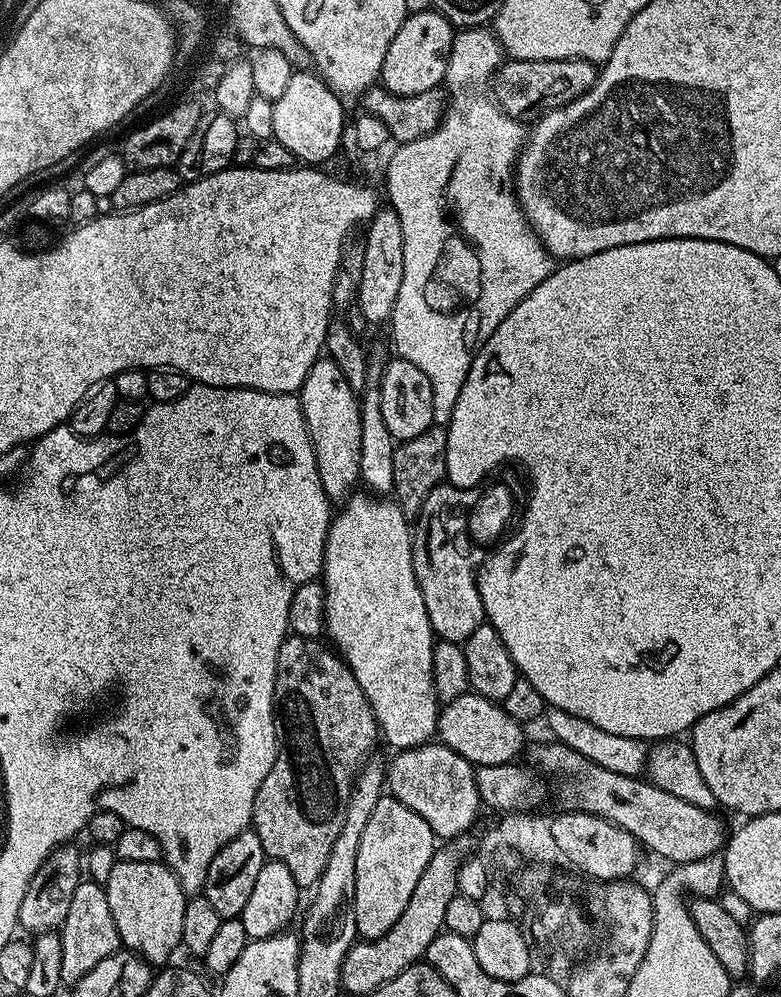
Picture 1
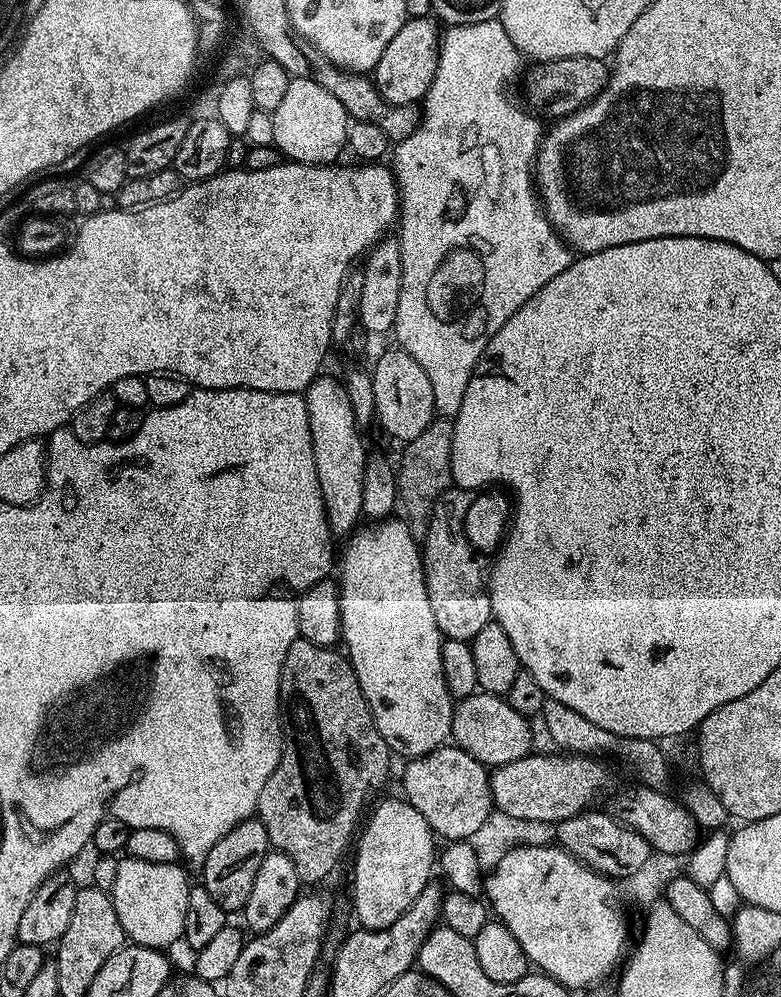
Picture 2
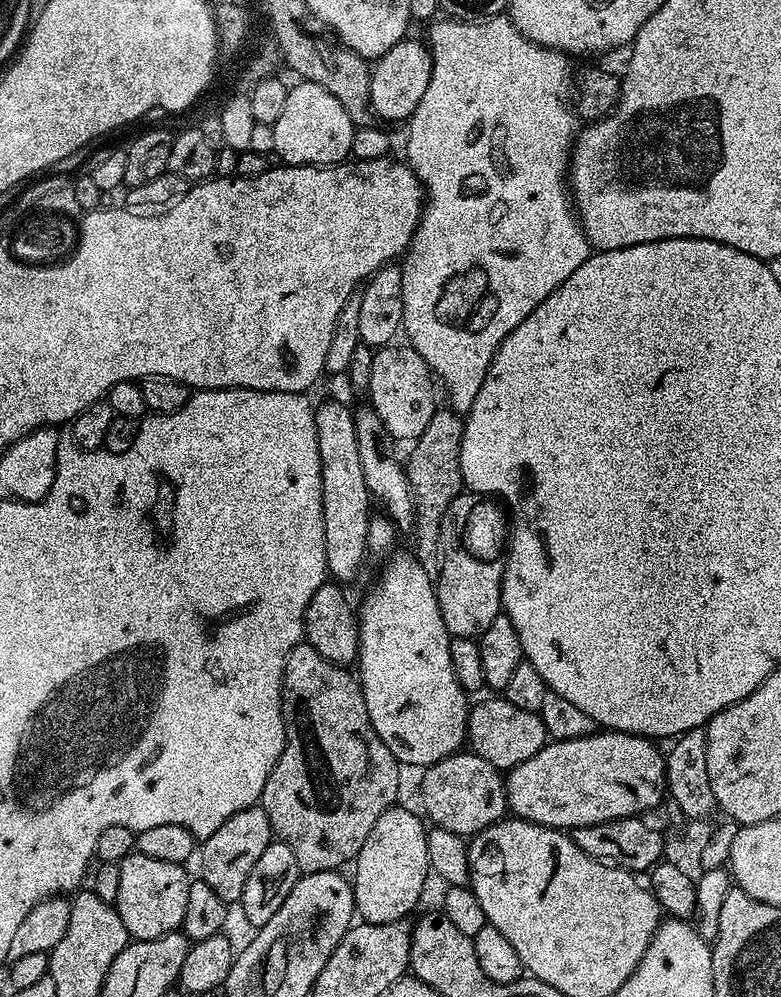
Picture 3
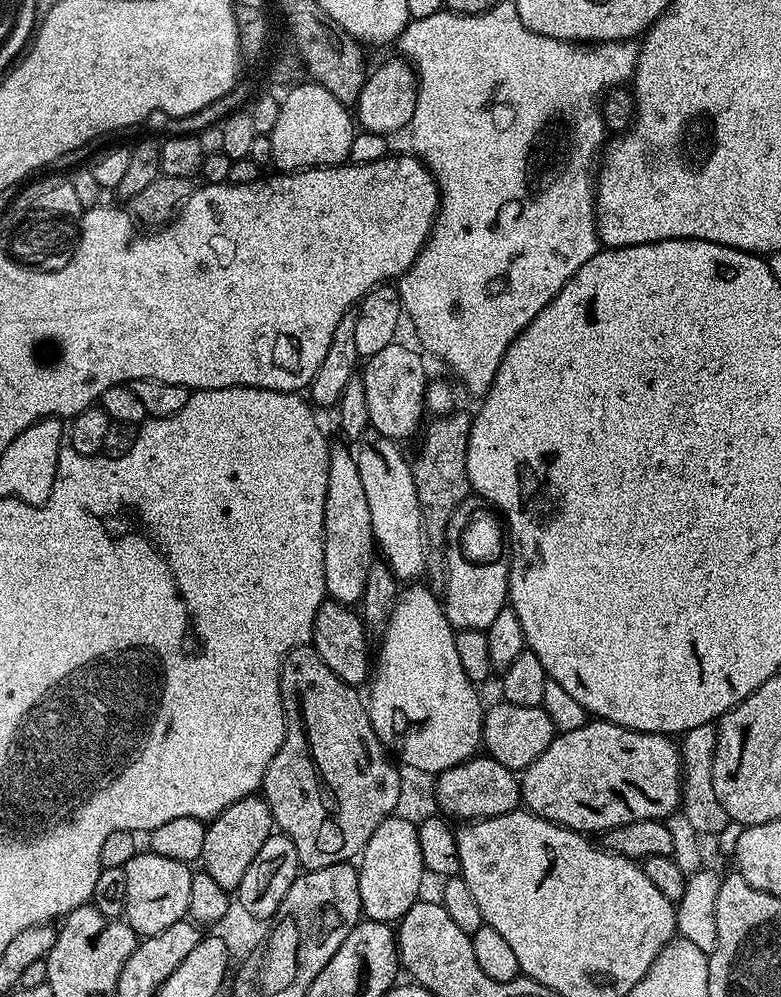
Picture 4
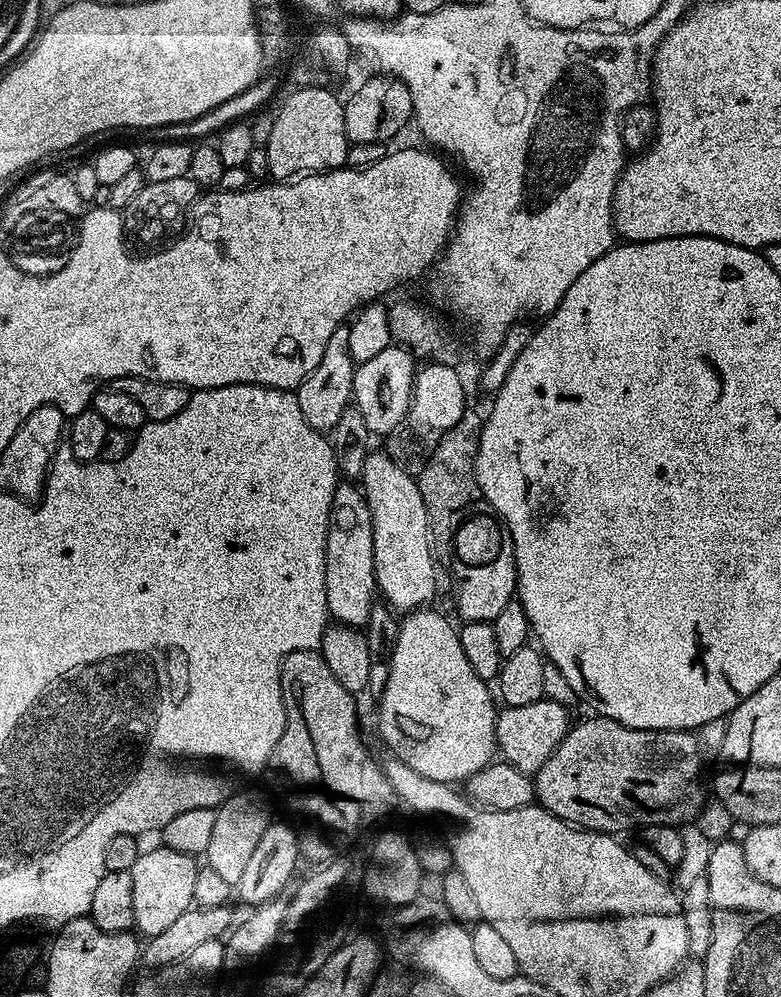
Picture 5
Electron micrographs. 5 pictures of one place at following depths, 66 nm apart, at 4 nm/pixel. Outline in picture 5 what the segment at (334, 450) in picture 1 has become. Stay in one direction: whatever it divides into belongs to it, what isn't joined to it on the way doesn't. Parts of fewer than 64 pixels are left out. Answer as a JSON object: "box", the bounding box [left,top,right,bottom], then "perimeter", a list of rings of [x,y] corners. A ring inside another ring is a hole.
{"box":[324,482,378,630],"perimeter":[[[340,482],[334,490],[324,561],[326,562],[326,602],[329,617],[335,623],[343,624],[353,630],[363,629],[370,618],[378,589],[374,566],[372,515],[363,491],[355,483]]]}

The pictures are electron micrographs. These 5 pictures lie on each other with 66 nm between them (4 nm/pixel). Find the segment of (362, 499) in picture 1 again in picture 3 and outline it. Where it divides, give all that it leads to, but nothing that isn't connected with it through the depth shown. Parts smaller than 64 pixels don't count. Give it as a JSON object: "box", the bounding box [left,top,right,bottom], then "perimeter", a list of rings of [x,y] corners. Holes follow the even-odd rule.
{"box":[358,550,470,765],"perimeter":[[[401,550],[381,568],[384,569],[380,572],[380,581],[373,586],[372,593],[358,604],[360,689],[378,738],[386,742],[390,754],[394,754],[401,765],[436,764],[465,747],[468,739],[470,696],[454,674],[454,662],[450,662],[452,637],[448,635],[446,622],[442,622],[442,610],[436,601],[433,577],[422,570],[415,555],[408,553],[407,556]]]}

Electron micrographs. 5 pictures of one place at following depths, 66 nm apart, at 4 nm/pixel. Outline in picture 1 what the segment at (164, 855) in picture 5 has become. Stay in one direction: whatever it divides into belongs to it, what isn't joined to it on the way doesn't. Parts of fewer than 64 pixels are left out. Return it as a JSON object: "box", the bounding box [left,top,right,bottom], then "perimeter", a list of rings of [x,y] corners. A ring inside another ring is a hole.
{"box":[104,860,189,966],"perimeter":[[[117,860],[104,893],[110,902],[110,914],[114,914],[114,926],[118,926],[121,945],[153,966],[167,965],[172,951],[181,947],[182,917],[189,899],[171,867],[164,862]]]}

